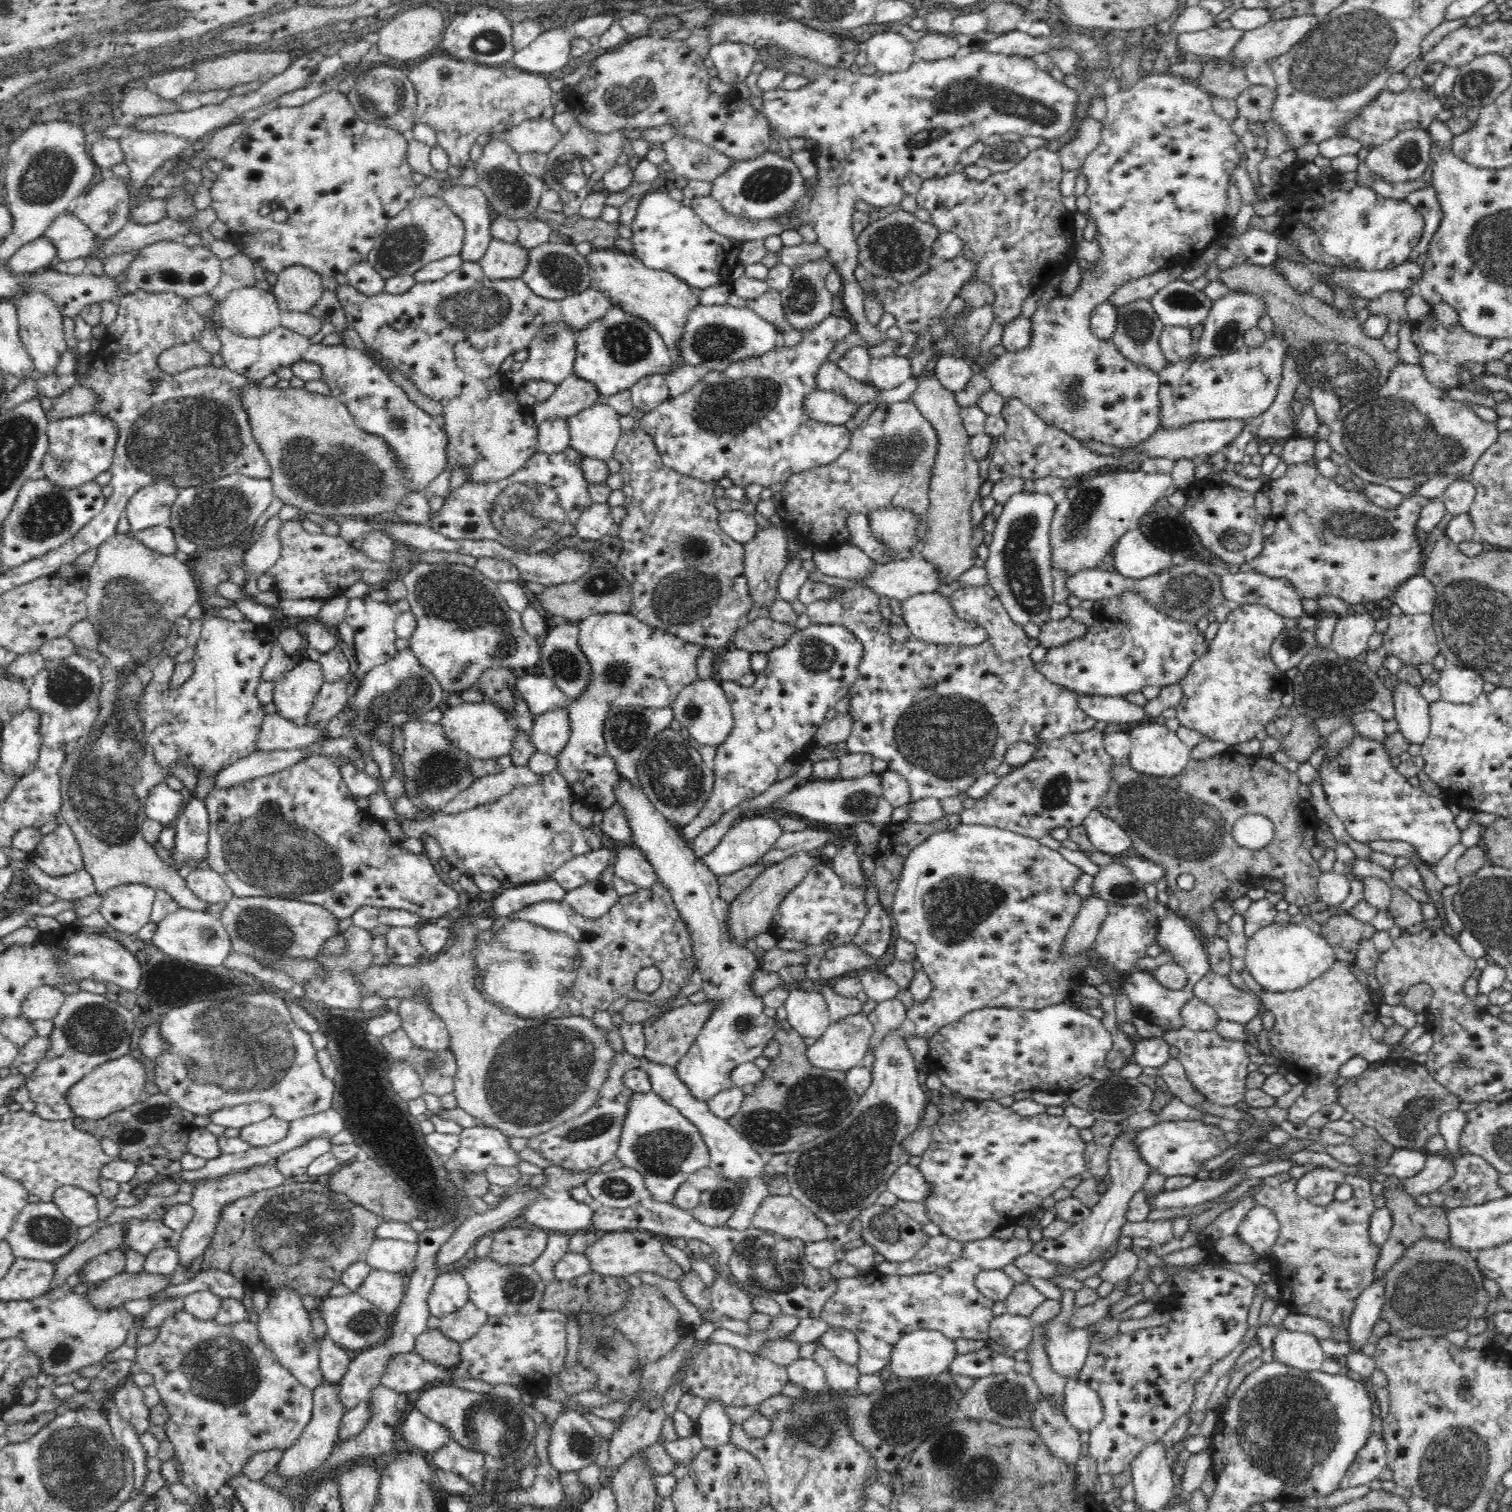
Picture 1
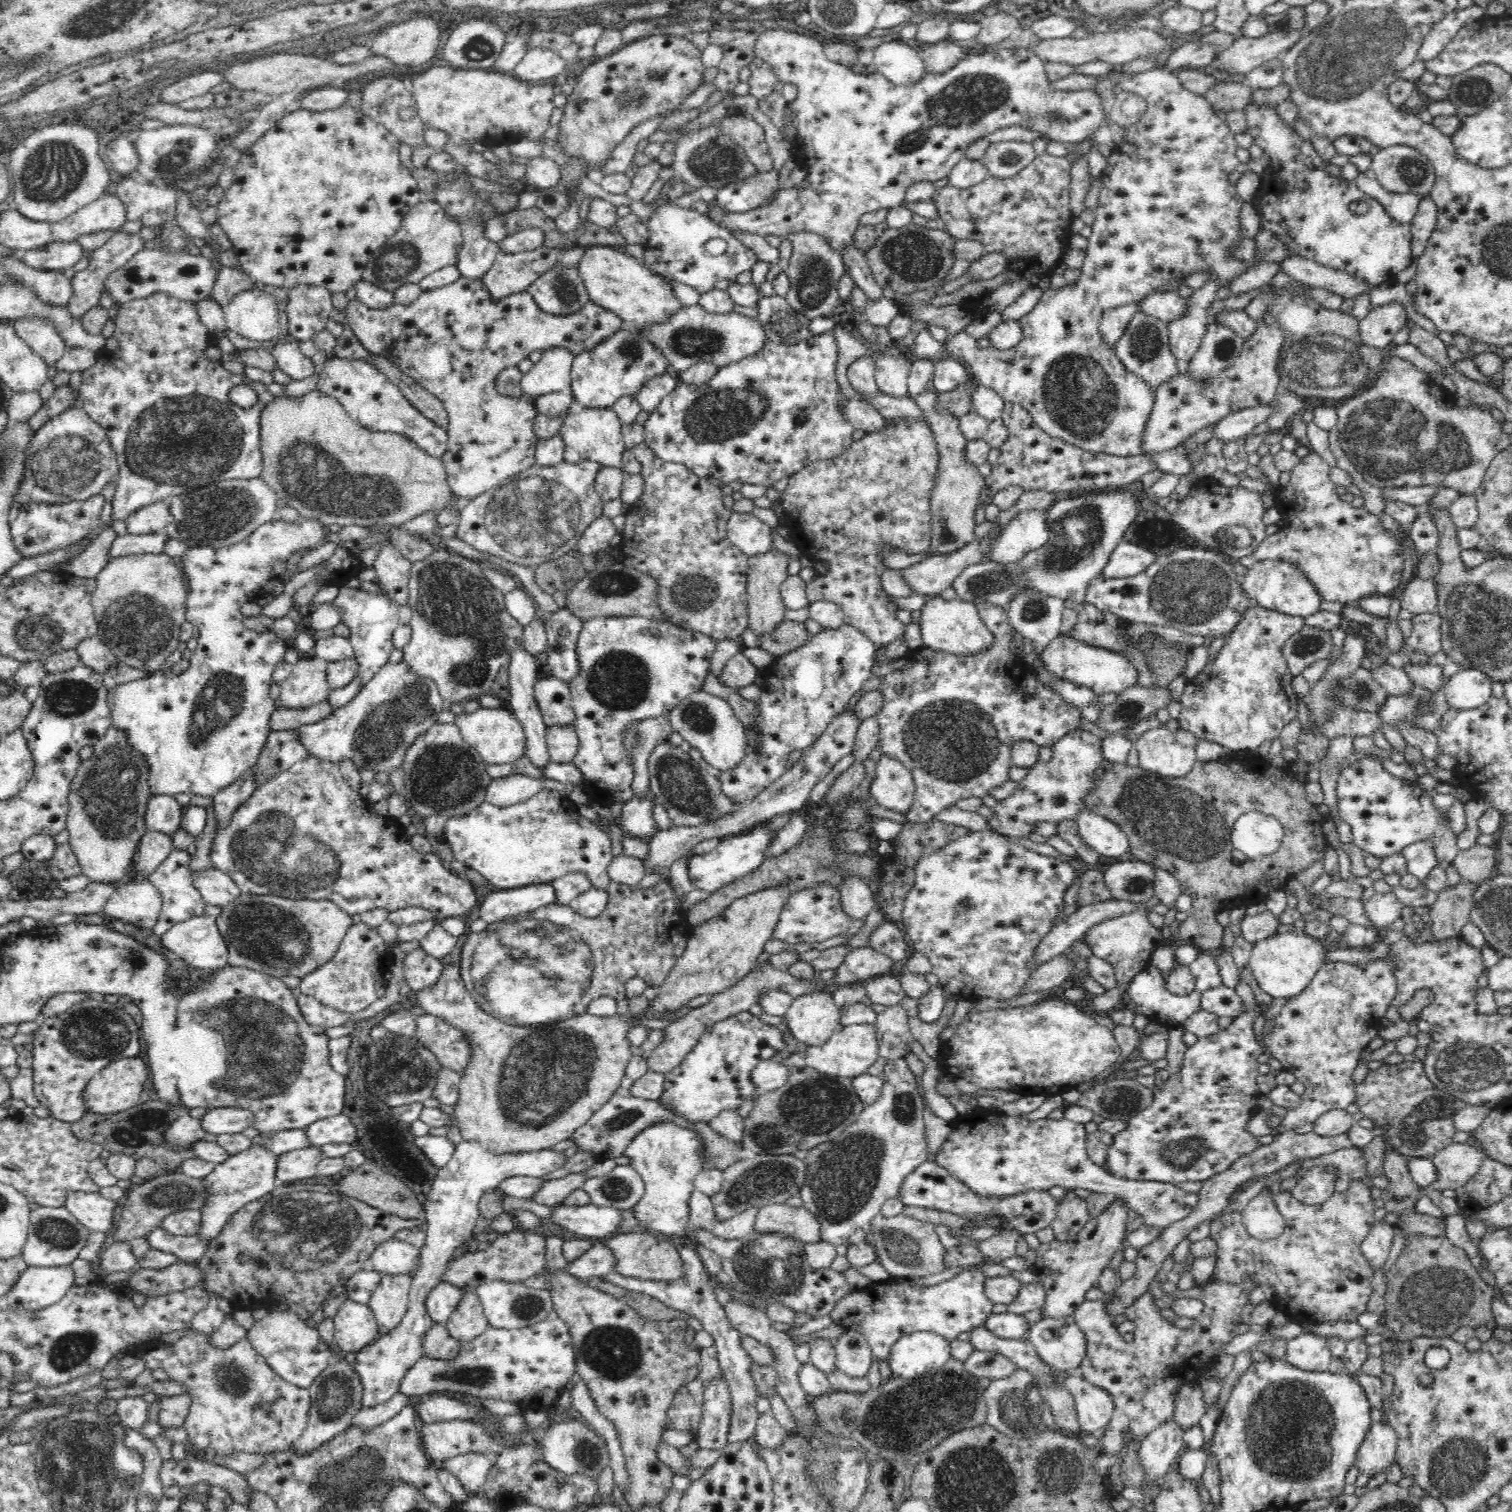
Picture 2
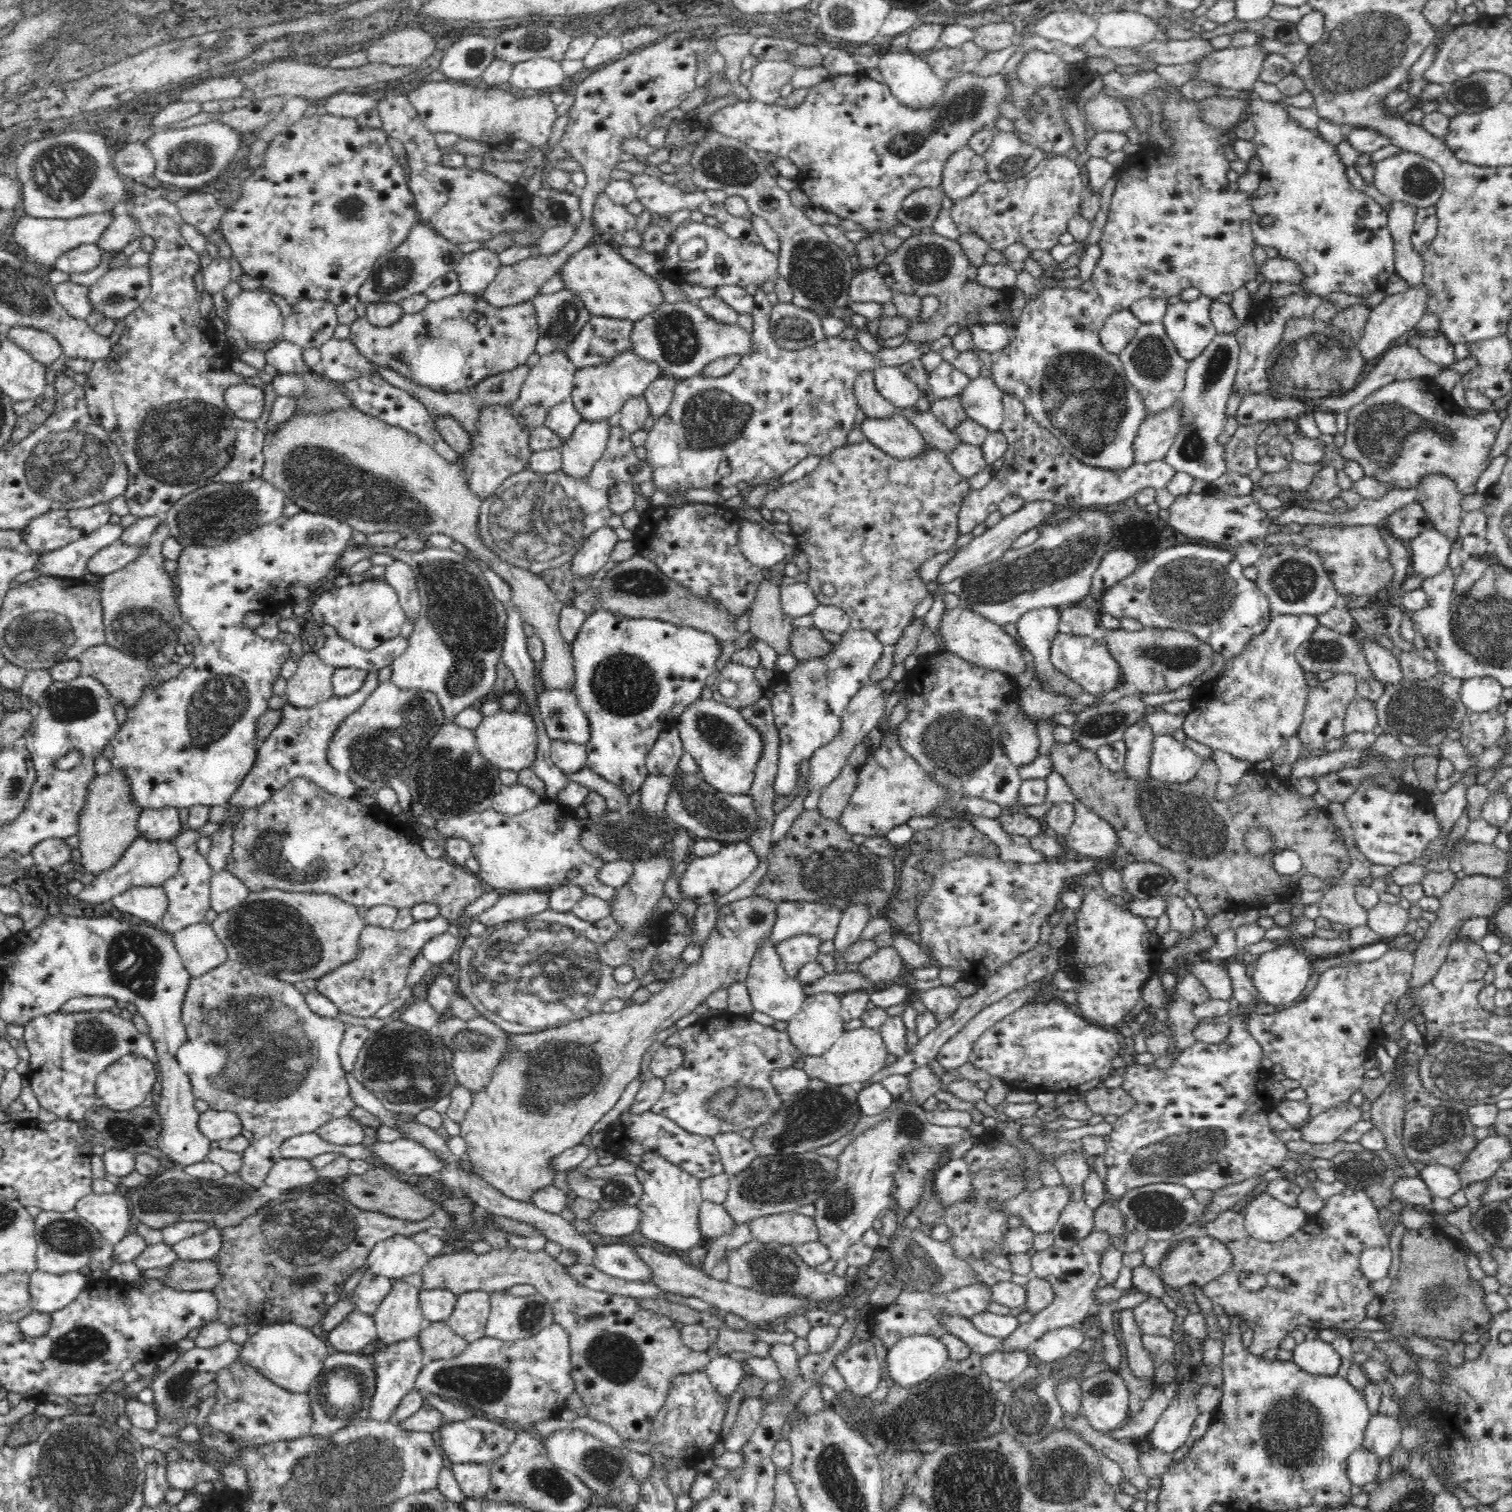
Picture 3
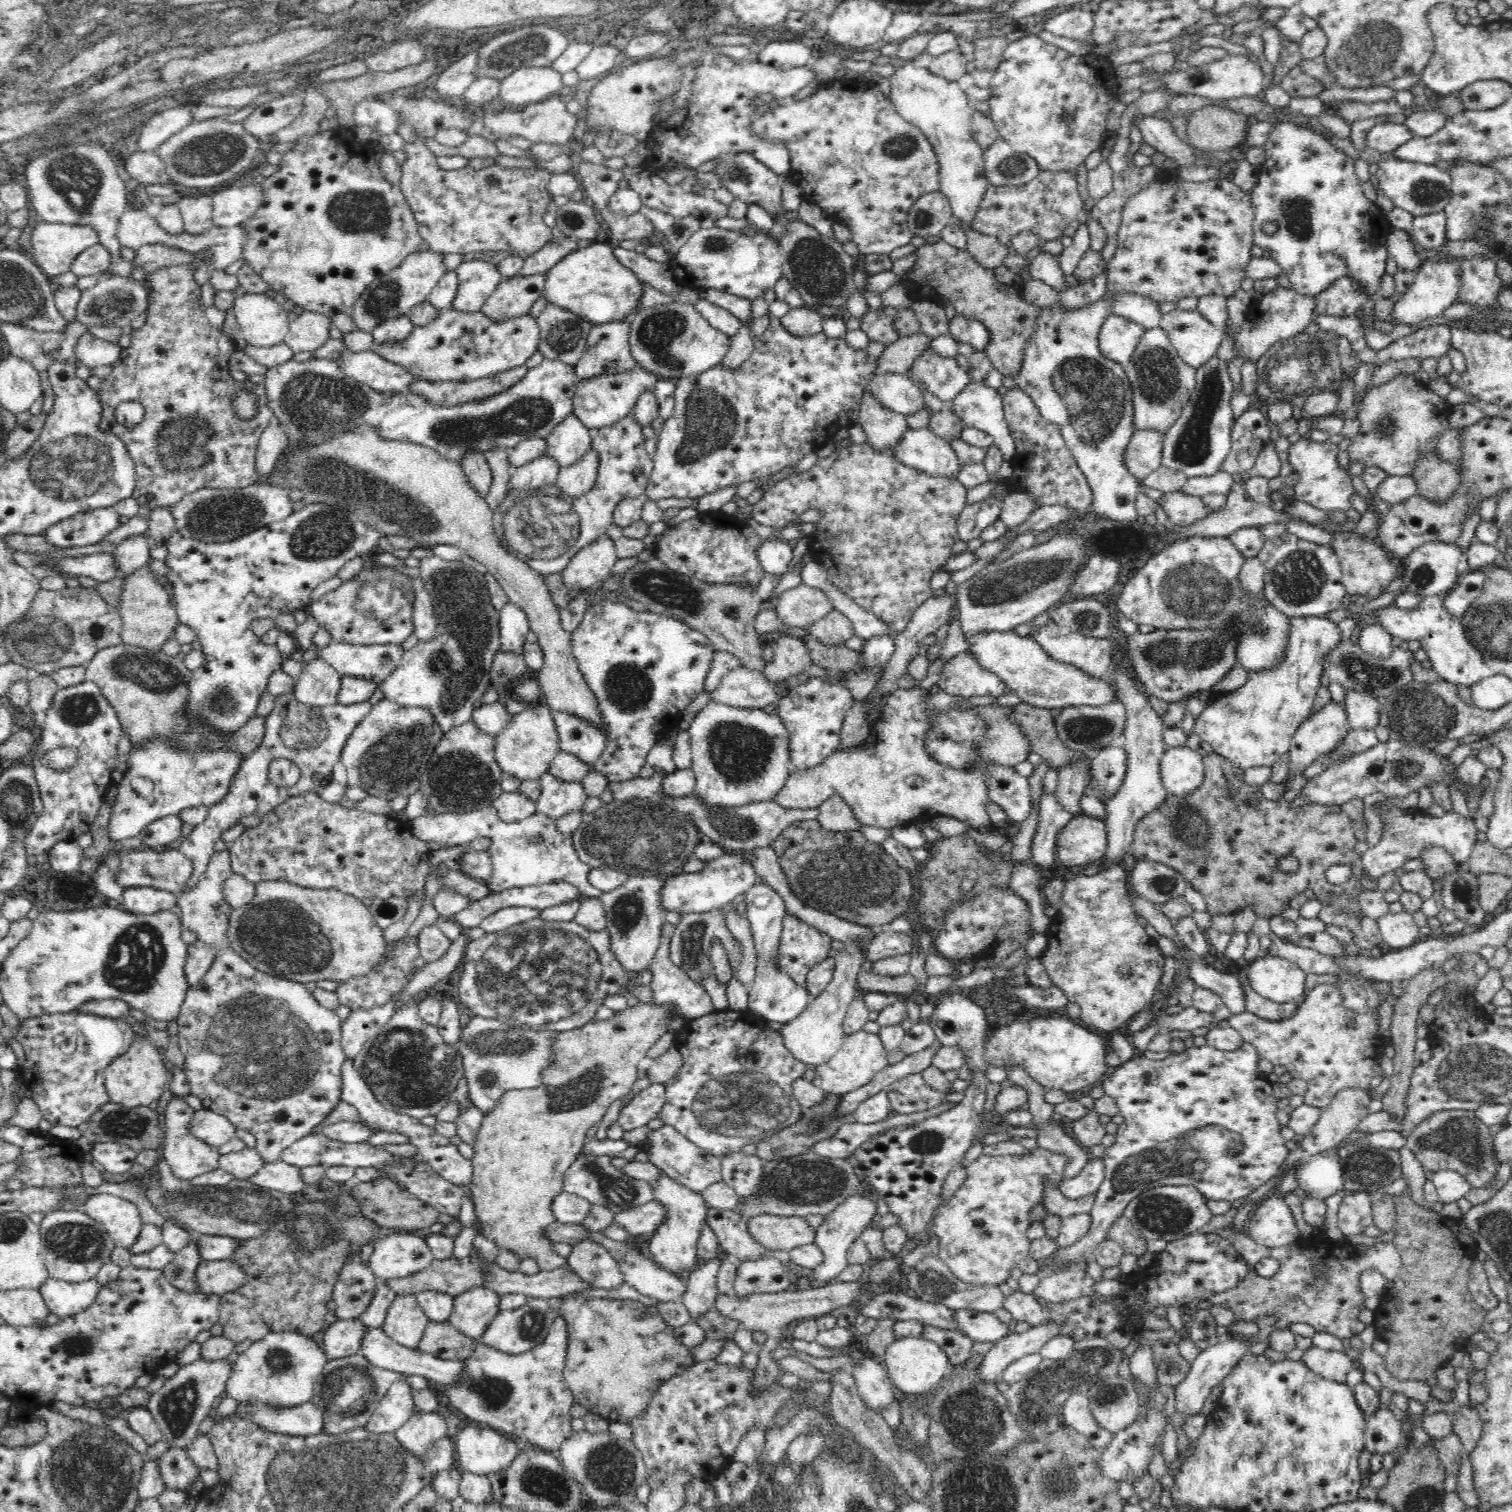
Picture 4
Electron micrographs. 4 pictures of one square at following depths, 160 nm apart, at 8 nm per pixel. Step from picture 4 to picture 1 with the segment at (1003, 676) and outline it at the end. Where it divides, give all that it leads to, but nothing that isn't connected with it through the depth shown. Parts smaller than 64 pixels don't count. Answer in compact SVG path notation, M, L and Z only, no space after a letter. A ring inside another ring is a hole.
M938 592L911 596L908 601L902 601L901 606L904 621L912 637L921 642L948 646L979 646L988 639L988 633L984 627L976 622L959 618L950 605L949 598L945 598Z

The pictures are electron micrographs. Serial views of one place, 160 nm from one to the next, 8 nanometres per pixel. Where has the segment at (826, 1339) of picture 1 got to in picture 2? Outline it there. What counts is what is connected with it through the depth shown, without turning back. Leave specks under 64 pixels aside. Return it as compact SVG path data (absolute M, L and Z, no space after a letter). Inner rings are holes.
M848 1328L835 1345L836 1367L854 1378L864 1378L873 1364L873 1350L864 1334Z

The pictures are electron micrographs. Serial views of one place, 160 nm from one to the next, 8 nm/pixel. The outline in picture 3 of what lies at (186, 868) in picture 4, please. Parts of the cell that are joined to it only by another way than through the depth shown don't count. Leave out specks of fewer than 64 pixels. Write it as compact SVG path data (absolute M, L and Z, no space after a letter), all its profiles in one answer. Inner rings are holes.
M138 837L126 848L120 860L109 869L96 876L92 884L83 888L76 897L78 902L102 904L130 888L162 886L166 880L172 879L180 871L180 853L171 840L148 840Z

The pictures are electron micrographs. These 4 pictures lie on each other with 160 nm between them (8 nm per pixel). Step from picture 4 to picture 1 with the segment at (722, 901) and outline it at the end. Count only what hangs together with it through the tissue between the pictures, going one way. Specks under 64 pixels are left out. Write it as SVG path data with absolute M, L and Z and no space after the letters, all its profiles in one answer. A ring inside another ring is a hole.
M749 815L735 822L717 846L700 859L717 878L730 875L740 871L744 866L755 865L776 844L782 833L781 826L774 818Z

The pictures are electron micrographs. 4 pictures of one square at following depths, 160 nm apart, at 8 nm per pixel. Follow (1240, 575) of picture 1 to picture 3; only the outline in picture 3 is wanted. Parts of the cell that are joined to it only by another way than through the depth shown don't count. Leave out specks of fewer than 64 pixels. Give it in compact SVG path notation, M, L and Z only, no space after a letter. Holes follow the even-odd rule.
M1294 543L1264 545L1261 556L1254 565L1258 567L1255 583L1269 600L1271 617L1305 614L1317 617L1326 614L1339 603L1340 596L1334 587L1334 581L1324 569L1322 557L1308 546L1298 547Z

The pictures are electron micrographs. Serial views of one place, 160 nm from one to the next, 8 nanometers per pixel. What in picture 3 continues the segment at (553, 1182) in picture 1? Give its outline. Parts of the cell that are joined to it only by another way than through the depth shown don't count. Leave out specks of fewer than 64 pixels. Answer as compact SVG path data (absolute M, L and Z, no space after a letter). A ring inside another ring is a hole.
M638 1206L599 1209L588 1221L600 1236L628 1236L640 1229L643 1212Z

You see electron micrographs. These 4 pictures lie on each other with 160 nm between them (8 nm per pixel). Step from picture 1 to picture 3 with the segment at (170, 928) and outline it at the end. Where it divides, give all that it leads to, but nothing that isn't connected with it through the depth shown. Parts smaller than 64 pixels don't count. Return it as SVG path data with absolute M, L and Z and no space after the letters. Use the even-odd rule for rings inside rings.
M207 923L190 924L172 937L191 978L210 972L229 958L213 926Z

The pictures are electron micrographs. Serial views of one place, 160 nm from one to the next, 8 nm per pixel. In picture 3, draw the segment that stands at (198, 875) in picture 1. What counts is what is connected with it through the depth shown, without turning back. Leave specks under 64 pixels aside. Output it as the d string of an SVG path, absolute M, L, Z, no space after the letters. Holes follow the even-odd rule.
M229 871L218 872L210 884L211 908L217 913L228 912L242 904L250 892L246 884Z

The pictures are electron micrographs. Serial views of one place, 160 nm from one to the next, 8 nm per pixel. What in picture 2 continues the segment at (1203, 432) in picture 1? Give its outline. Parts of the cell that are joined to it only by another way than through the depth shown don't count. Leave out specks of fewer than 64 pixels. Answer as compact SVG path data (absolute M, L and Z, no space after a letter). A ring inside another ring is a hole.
M1266 404L1266 406L1248 407L1233 412L1216 422L1213 437L1222 439L1226 443L1245 437L1256 426L1266 422L1274 414L1274 410L1276 410L1276 406Z

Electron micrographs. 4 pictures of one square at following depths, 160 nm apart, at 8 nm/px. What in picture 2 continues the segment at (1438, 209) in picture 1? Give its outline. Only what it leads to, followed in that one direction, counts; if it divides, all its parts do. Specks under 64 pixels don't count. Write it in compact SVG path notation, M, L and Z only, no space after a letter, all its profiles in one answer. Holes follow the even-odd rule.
M1430 196L1422 198L1411 222L1412 257L1414 260L1417 260L1426 249L1429 238L1434 232L1437 218L1438 209L1432 198Z

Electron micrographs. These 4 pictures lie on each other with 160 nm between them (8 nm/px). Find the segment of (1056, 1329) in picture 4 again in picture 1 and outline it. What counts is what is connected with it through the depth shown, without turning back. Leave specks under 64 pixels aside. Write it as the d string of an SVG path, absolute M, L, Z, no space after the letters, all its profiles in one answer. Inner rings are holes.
M1142 1129L1132 1130L1124 1132L1124 1134L1119 1134L1117 1140L1113 1143L1111 1150L1109 1152L1109 1174L1108 1174L1108 1190L1104 1193L1104 1196L1098 1201L1098 1204L1091 1209L1090 1215L1085 1220L1079 1221L1076 1225L1072 1225L1064 1233L1058 1235L1056 1238L1051 1239L1041 1239L1039 1242L1032 1245L1032 1252L1044 1258L1048 1262L1053 1262L1054 1264L1063 1264L1070 1268L1069 1271L1080 1270L1080 1264L1083 1268L1091 1265L1092 1262L1096 1262L1112 1244L1116 1244L1118 1238L1122 1235L1121 1229L1124 1223L1127 1222L1126 1214L1129 1208L1130 1199L1132 1196L1142 1190L1142 1185L1146 1182L1148 1178L1149 1167L1146 1162L1140 1159L1140 1153L1134 1145L1134 1140L1138 1136L1138 1131Z

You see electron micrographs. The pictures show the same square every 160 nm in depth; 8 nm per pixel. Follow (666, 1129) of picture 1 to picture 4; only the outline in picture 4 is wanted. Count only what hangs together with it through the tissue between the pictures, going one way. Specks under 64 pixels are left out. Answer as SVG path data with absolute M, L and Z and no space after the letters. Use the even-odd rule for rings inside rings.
M662 1174L656 1182L652 1182L654 1199L659 1204L664 1204L667 1209L667 1218L664 1223L654 1232L649 1240L649 1249L653 1261L664 1270L672 1274L690 1272L699 1266L700 1260L697 1251L697 1242L700 1233L707 1220L709 1208L706 1206L704 1197L699 1192L686 1188L683 1184L672 1180L668 1175Z

